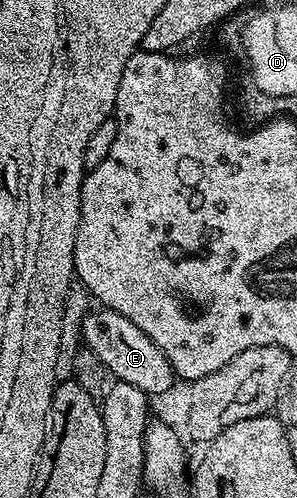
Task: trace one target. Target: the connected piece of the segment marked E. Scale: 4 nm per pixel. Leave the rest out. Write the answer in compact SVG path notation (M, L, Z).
M105 309L91 310L83 319L80 339L85 350L96 353L96 357L104 361L107 372L117 382L136 385L136 389L140 389L147 397L162 395L176 383L172 365L168 357L164 357L160 345L156 345L148 333L136 329L128 317L120 317L120 313Z

